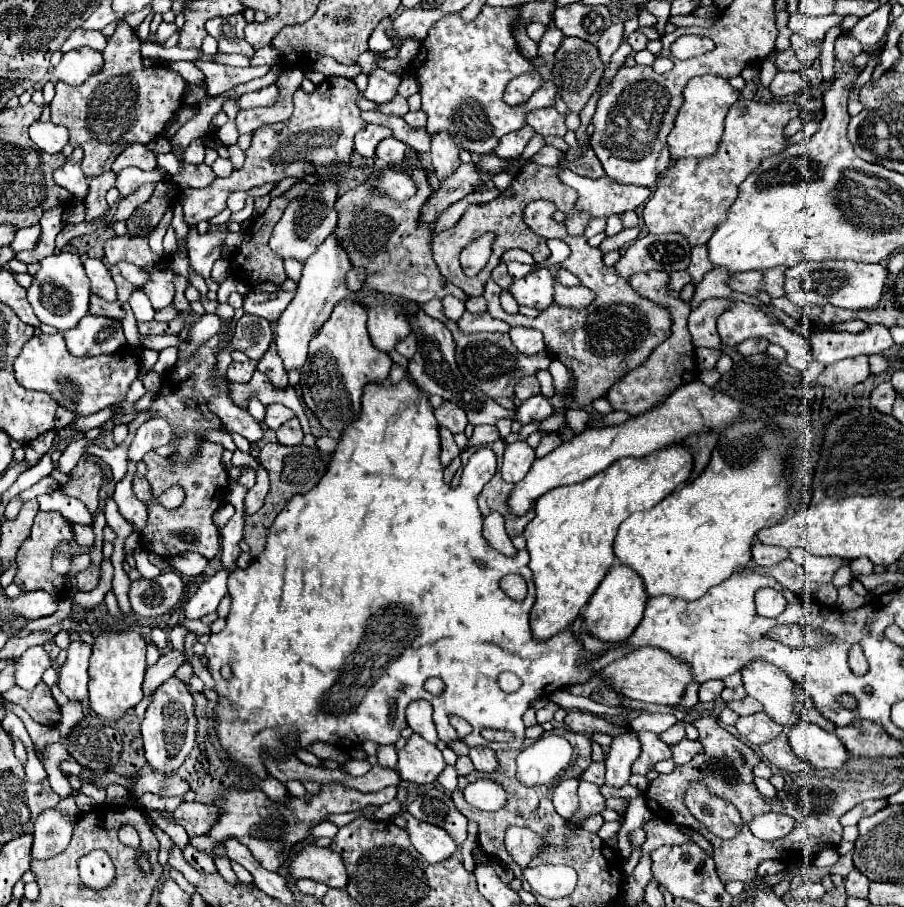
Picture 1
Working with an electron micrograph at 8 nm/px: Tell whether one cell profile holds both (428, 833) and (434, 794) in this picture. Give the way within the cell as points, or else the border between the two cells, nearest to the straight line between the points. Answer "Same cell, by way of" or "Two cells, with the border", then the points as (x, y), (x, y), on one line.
Two cells, with the border (407, 811), (414, 818), (418, 818), (418, 820), (435, 824), (446, 830), (459, 847)

